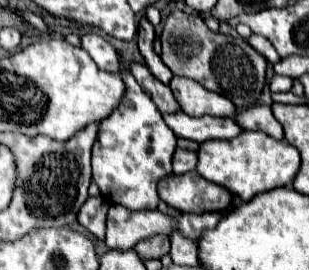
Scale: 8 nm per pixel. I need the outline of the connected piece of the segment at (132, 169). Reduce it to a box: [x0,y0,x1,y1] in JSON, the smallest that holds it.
[93,71,177,211]

